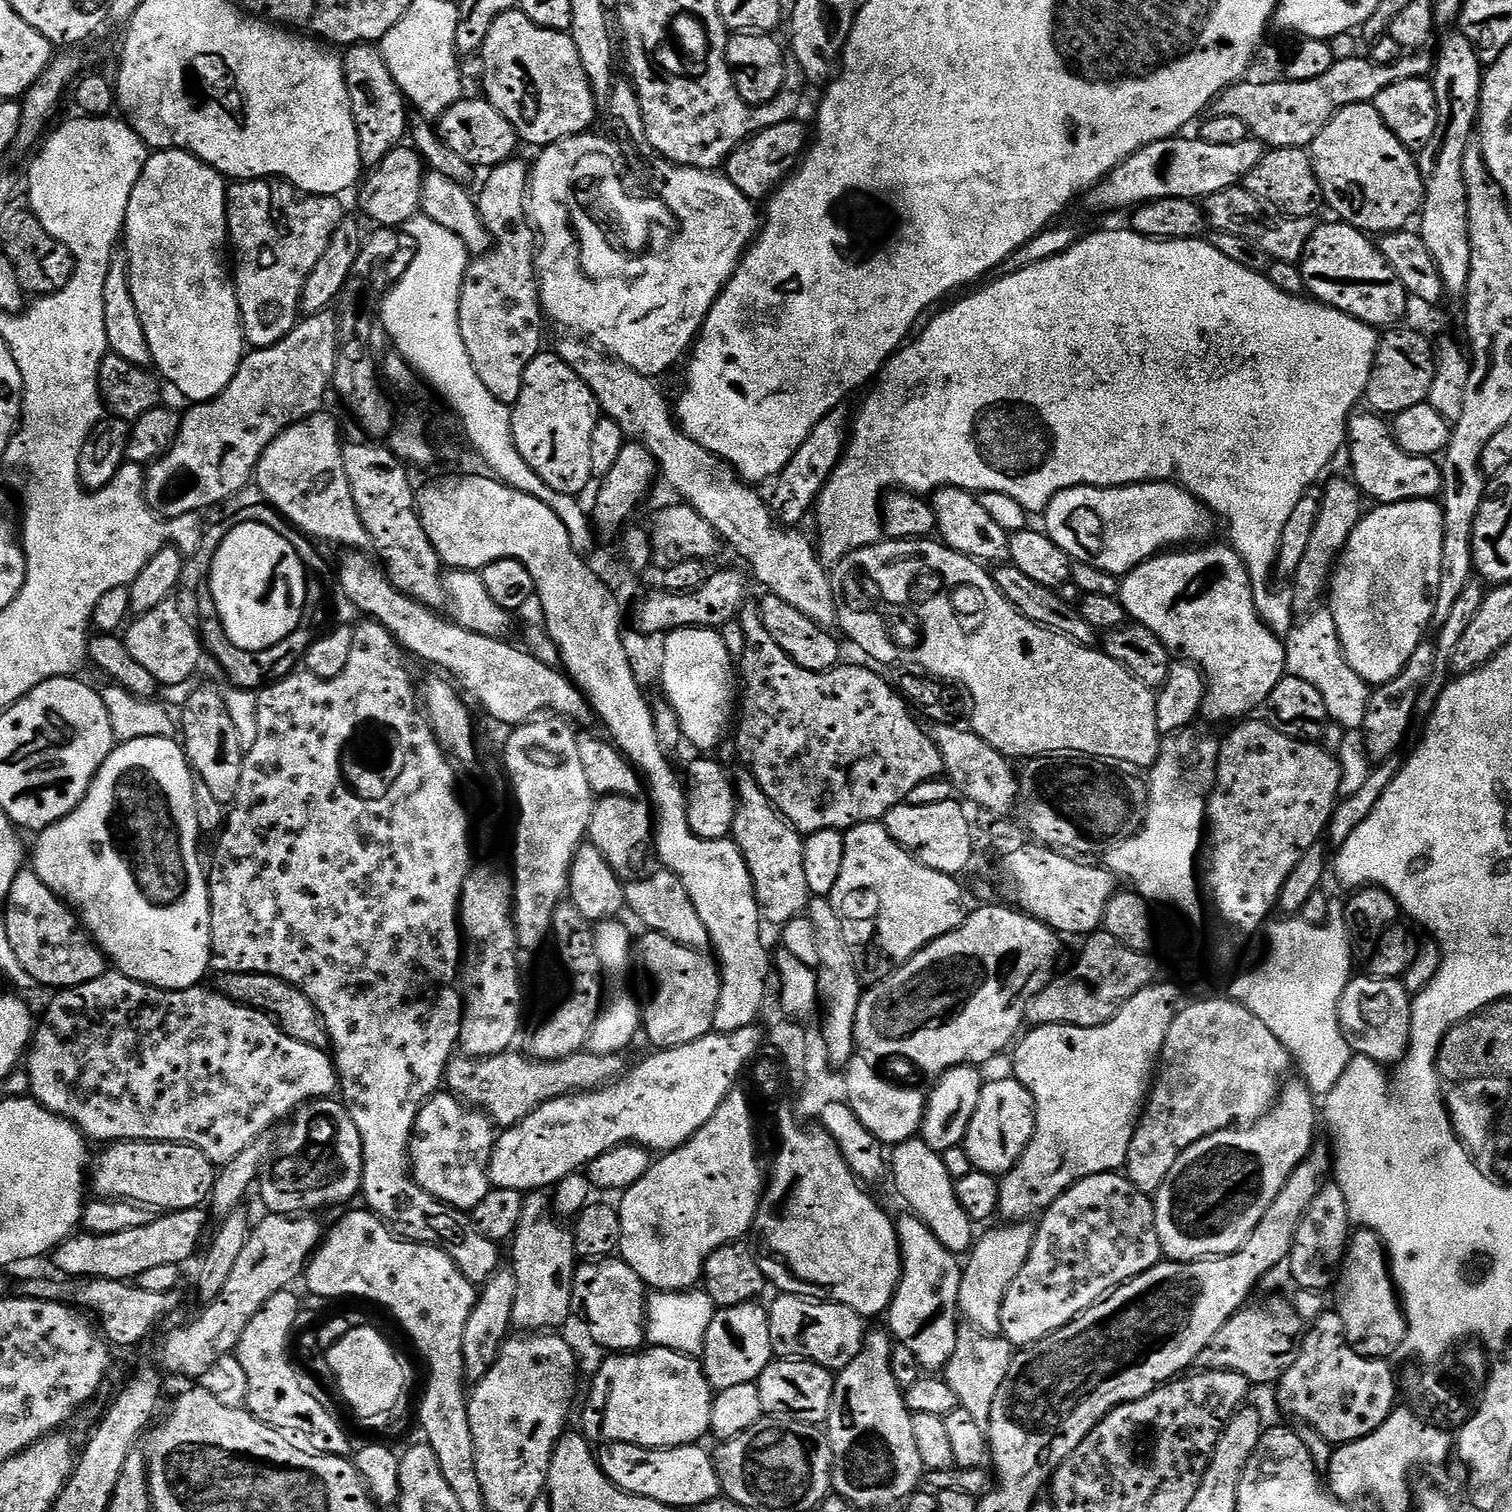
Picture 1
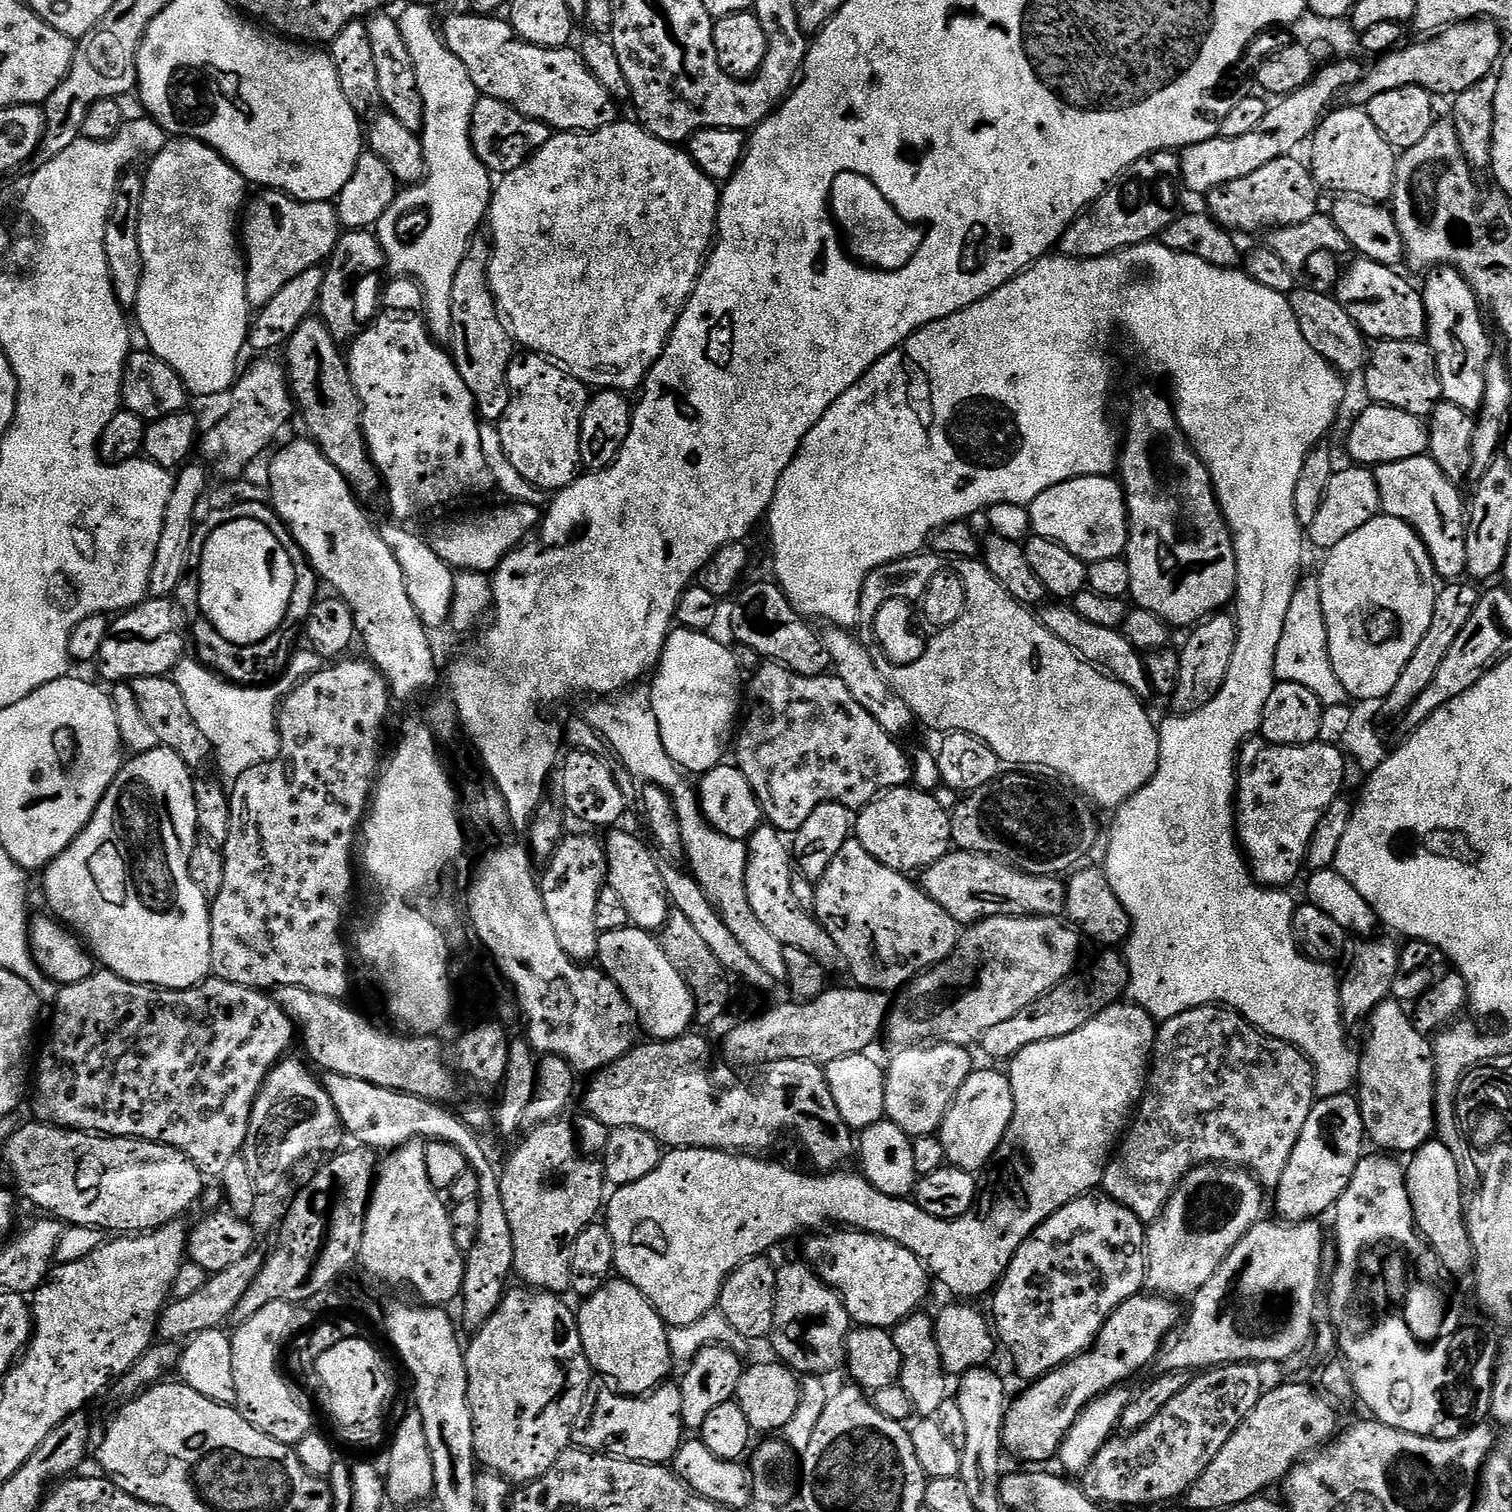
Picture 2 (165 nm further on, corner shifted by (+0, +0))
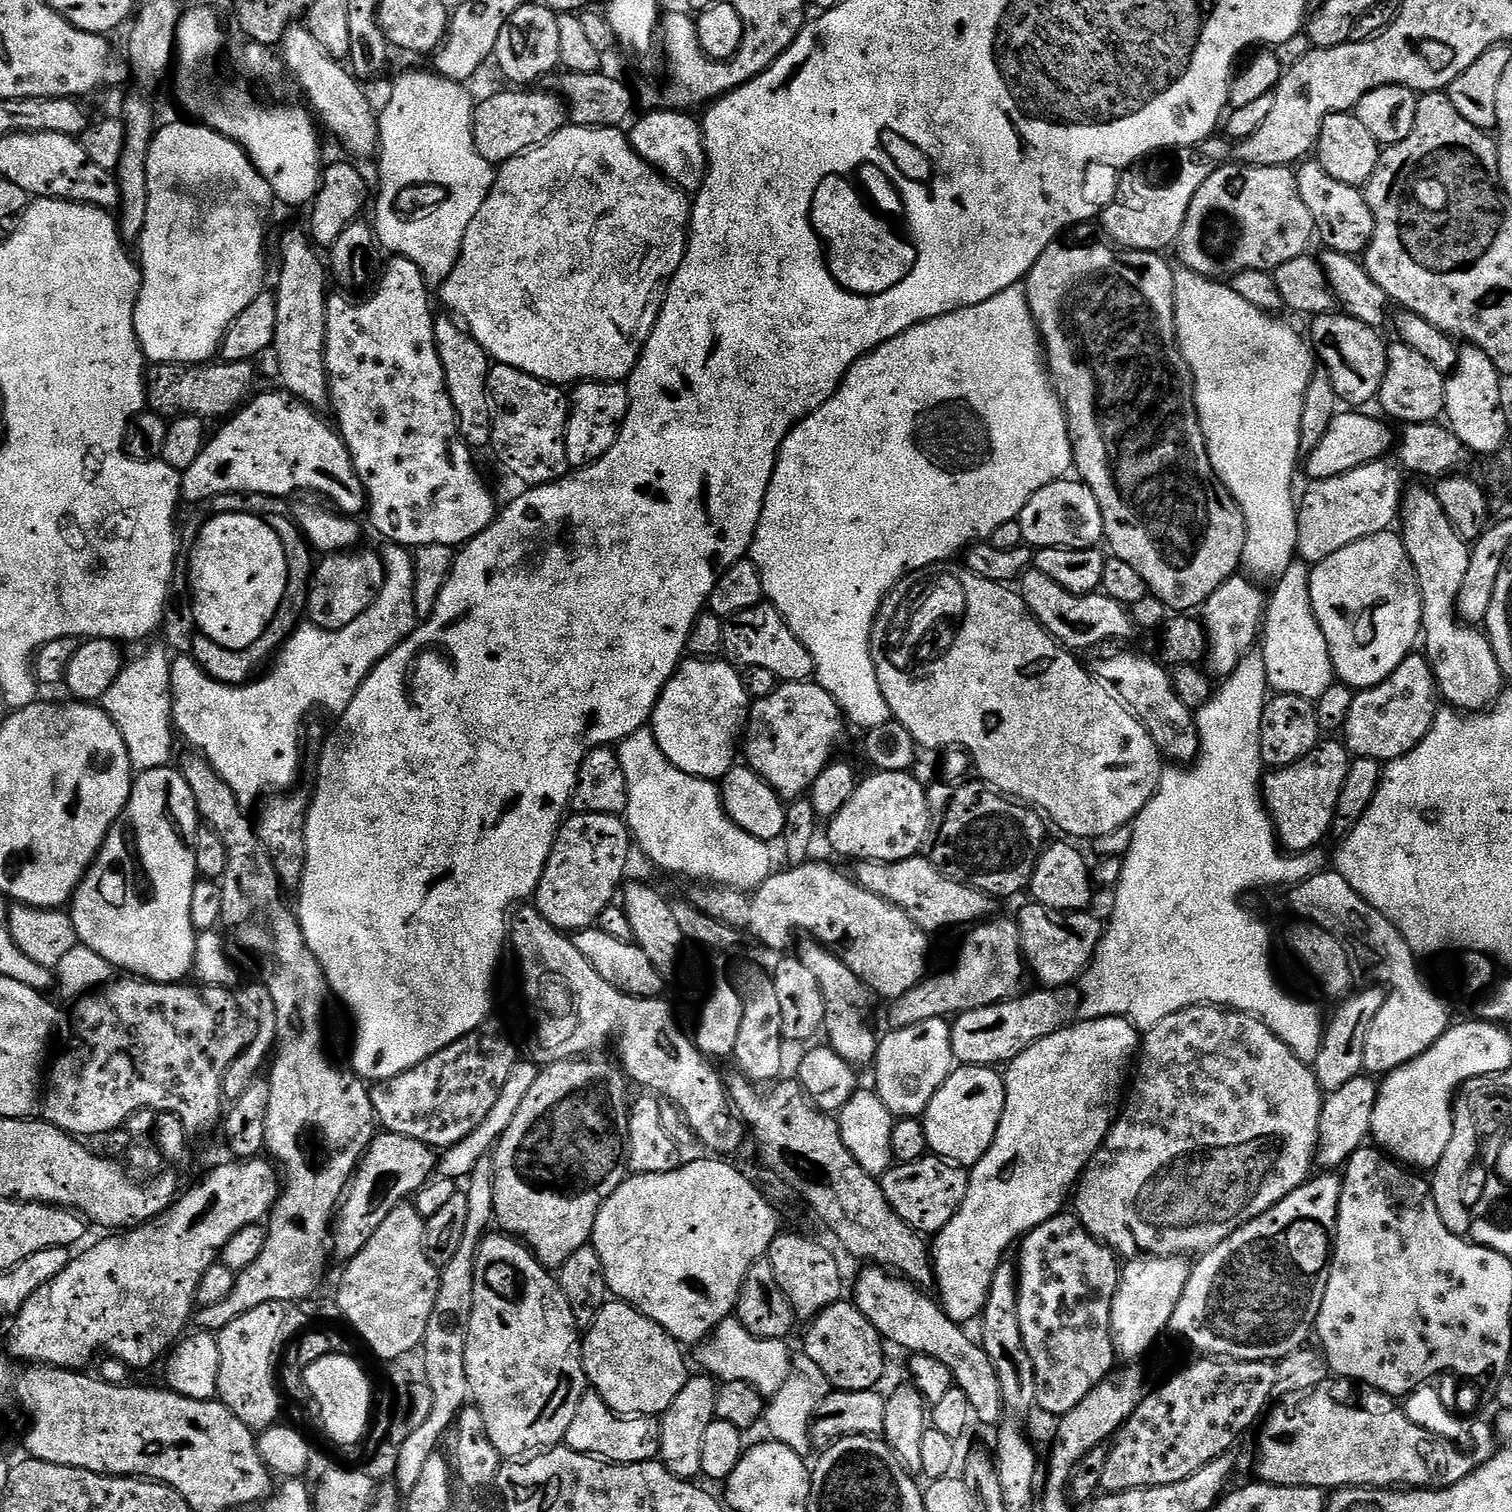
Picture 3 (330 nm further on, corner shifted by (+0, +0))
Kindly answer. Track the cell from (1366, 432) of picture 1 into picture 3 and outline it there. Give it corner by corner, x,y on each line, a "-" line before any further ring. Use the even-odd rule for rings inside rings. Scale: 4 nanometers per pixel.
1410,487
1403,493
1398,515
1399,523
1404,523
1402,539
1410,562
1414,566
1414,574
1418,578
1418,586
1422,594
1422,649
1432,673
1436,679
1439,695
1445,705
1451,706
1465,714
1482,712
1492,707
1501,692
1505,691
1506,681
1498,666
1498,658
1494,658
1494,650
1490,646
1487,635
1479,627
1464,623
1456,615
1456,599
1458,590
1462,590
1462,581
1470,566
1470,544
1462,539
1450,526
1450,520
1442,510
1435,491
1428,488

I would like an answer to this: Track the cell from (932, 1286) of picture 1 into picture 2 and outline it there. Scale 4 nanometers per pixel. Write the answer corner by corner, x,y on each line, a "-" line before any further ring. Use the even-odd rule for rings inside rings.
917,1310
908,1316
903,1322
891,1329
894,1338
894,1346
898,1346
898,1354
902,1354
902,1370
898,1381
900,1387
904,1388
912,1399
915,1415
920,1418
932,1418
939,1413
942,1402
950,1399
950,1388
948,1392
949,1373
944,1370
944,1363
938,1354
938,1342
936,1341
936,1326
931,1315
923,1316
923,1311

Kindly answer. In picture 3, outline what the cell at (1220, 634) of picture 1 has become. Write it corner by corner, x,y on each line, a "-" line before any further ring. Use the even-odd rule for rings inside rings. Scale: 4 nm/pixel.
1076,234
1065,235
1050,246
1046,246
1046,250
1042,250
1042,258
1038,258
1038,262
1034,262
1034,266
1028,271
1026,291
1032,317
1036,320
1036,330
1042,337
1042,348
1046,353
1050,379
1056,395
1062,398
1068,418
1068,437
1072,447
1074,472
1094,494
1098,510
1102,512
1104,540
1109,548
1107,551
1122,558
1122,562
1128,563
1141,576
1142,582
1146,582
1149,593
1162,601
1168,610
1176,614
1188,614
1203,606
1206,598
1210,598
1210,594
1214,594
1214,590
1218,590
1222,582
1226,582
1241,571
1246,528
1244,515
1218,483
1212,464
1208,460
1208,447
1204,445
1204,435
1196,413
1194,377
1188,369
1184,355
1180,353
1180,345
1176,342
1174,268
1173,265
1168,265
1163,260
1165,257
1158,252
1117,250
1103,239
1091,240
1088,236
1072,235

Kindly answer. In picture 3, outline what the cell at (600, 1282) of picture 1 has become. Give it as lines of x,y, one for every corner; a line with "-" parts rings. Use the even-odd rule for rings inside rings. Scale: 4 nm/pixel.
615,1298
598,1310
598,1318
582,1336
582,1362
589,1385
617,1416
663,1416
690,1375
683,1351
680,1341
658,1322

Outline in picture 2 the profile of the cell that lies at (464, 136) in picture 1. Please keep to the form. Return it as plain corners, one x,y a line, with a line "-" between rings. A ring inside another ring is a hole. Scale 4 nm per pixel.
480,96
477,99
472,111
472,148
476,152
476,157
488,167
489,173
503,174
512,172
518,166
522,166
534,153
554,135
553,129
547,124
540,123
539,120
531,120
518,110
514,110
509,104
503,104
500,100
495,100
489,96

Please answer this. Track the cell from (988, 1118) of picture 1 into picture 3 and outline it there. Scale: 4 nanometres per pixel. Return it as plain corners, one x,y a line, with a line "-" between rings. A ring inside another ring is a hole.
957,1067
923,1114
929,1149
941,1160
971,1166
990,1150
1004,1109
1004,1078
995,1067

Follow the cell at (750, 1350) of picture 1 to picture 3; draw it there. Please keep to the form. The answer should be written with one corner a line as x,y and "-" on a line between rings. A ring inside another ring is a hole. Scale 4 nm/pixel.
707,1374
689,1375
686,1386
674,1402
664,1411
660,1421
660,1463
667,1466
671,1472
683,1480
695,1481
701,1475
702,1437
710,1427
710,1422
716,1419
716,1389
717,1381

